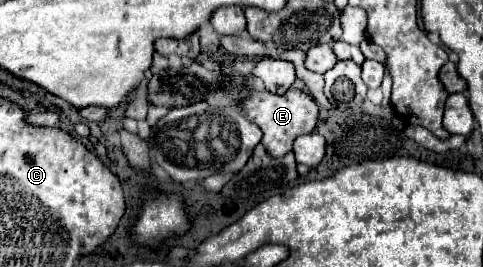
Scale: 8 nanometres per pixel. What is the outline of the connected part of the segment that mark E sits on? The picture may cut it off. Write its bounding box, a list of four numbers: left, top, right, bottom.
[242,88,318,156]

